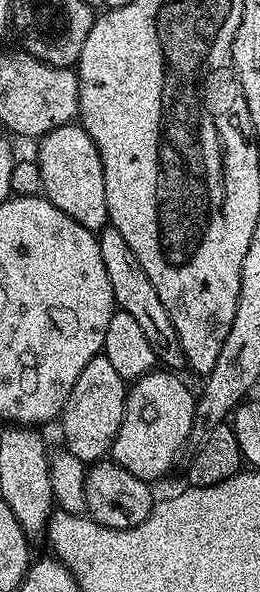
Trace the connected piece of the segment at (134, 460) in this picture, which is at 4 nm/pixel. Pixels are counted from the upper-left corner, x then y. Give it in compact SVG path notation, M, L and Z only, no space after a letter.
M152 370L140 376L128 387L125 410L121 418L121 430L113 442L109 453L114 463L121 465L129 474L133 474L138 480L156 482L175 464L179 451L187 444L187 439L192 439L191 427L195 421L195 397L194 391L187 389L185 381L171 370Z

